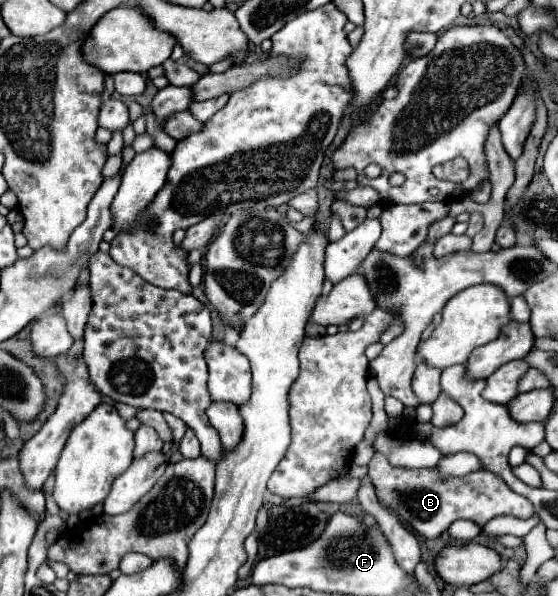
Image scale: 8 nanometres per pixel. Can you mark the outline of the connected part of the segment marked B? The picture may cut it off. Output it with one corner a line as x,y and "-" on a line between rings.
375,453
369,463
369,477
377,487
379,501
425,539
437,539
457,519
471,519
477,525
485,525
497,515
527,519
535,513
533,505
525,497
517,495
513,489
509,489
505,481
483,469
473,471
465,477
441,481
435,469
399,469
393,467
385,455

